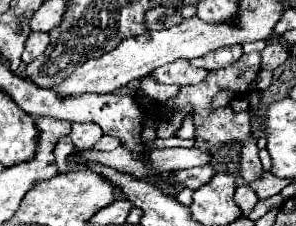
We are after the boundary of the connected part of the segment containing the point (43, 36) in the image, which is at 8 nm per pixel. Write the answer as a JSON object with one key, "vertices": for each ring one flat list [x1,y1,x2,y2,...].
{"vertices":[[30,33,28,41,24,45,24,53,22,53,22,61,24,63,32,63,36,57,40,57,44,53,44,49,48,47,50,37,48,33]]}

